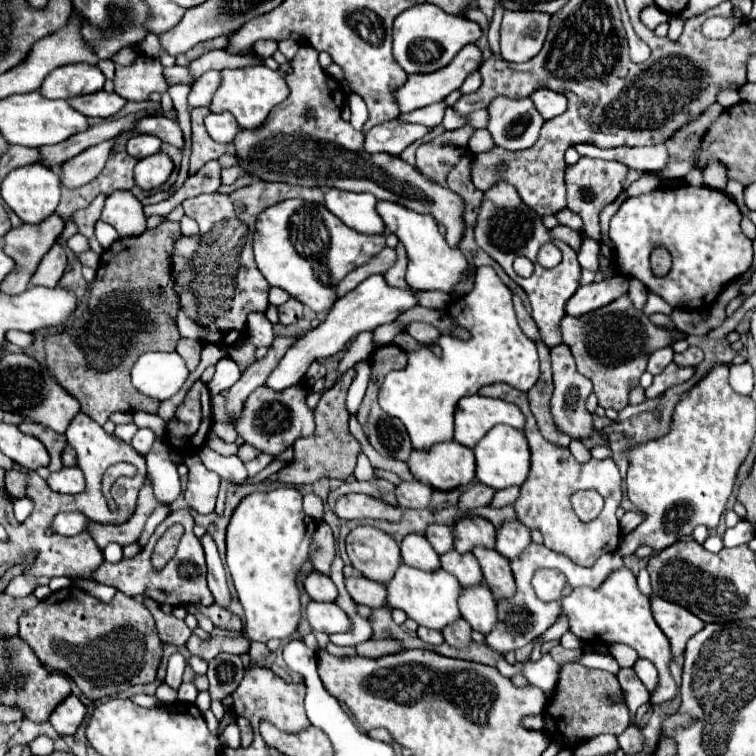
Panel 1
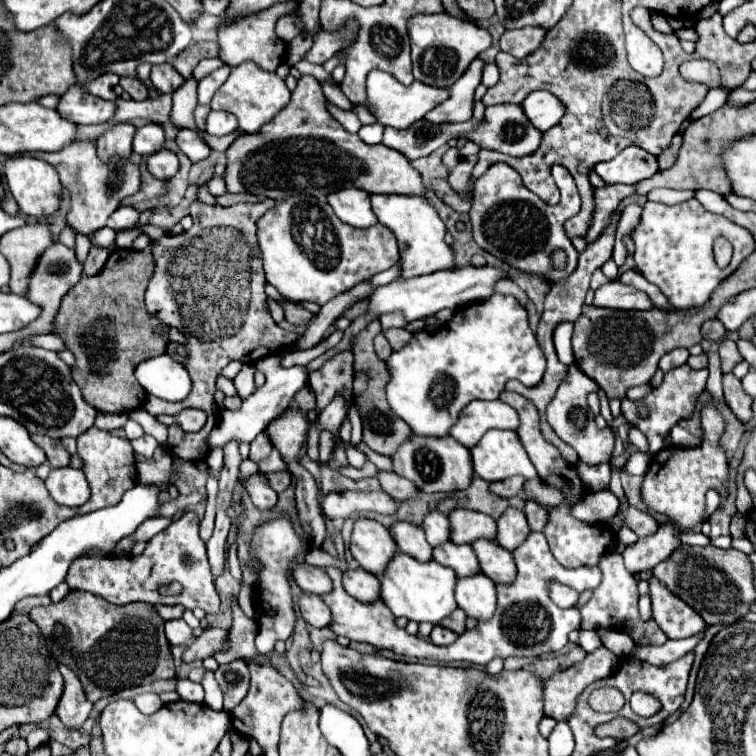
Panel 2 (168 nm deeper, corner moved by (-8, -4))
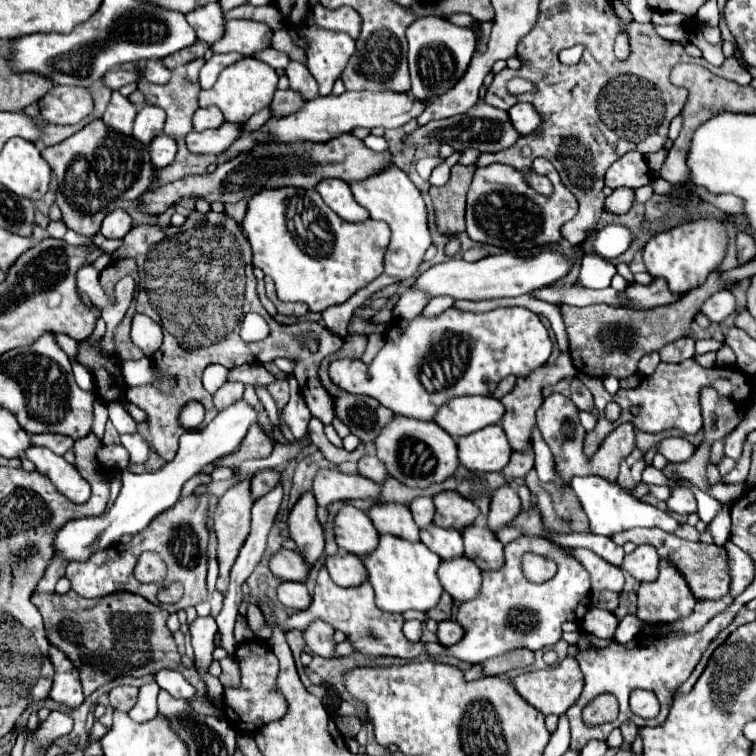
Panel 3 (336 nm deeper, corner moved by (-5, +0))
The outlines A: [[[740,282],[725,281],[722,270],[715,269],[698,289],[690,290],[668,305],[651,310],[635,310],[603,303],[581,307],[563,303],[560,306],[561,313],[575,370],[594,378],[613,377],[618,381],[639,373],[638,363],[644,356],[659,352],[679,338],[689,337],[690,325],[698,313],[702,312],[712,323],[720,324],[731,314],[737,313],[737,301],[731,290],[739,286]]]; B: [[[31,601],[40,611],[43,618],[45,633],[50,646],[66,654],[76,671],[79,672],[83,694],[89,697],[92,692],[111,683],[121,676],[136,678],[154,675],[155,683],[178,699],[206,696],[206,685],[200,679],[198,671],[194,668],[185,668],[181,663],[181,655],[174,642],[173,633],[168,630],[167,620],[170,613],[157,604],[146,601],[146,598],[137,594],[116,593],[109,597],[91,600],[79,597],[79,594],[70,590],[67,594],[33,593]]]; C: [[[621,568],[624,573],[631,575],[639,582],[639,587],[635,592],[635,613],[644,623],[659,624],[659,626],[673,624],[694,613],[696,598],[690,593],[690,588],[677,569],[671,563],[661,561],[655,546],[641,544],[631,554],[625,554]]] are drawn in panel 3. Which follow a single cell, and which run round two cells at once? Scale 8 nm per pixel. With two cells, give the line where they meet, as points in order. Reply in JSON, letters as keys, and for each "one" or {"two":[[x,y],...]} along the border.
{"A":{"two":[[730,290],[721,289],[710,295],[702,303],[701,311]]},"B":{"two":[[154,675],[163,668],[176,669],[196,690],[197,696]]},"C":{"two":[[661,561],[658,564],[657,575],[649,581],[639,583]]}}

